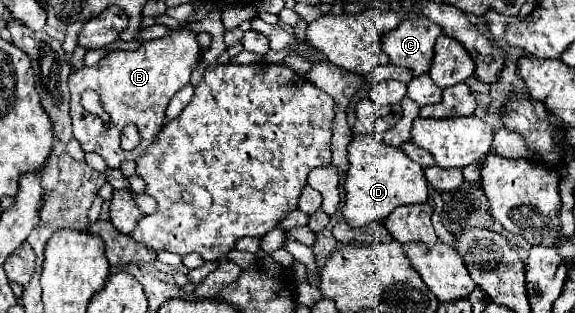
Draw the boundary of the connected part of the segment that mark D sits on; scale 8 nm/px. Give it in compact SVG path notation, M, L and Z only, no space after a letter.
M354 136L348 144L348 162L350 168L344 178L346 202L342 214L350 226L362 228L374 222L384 222L398 206L428 202L428 184L422 166L410 160L400 148L386 146L380 136Z

